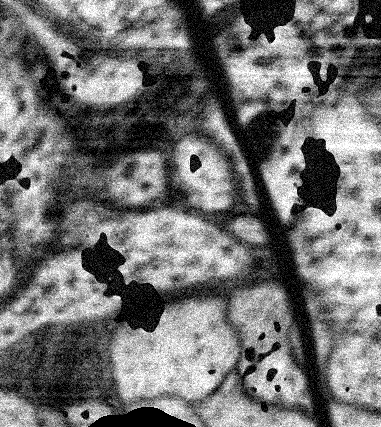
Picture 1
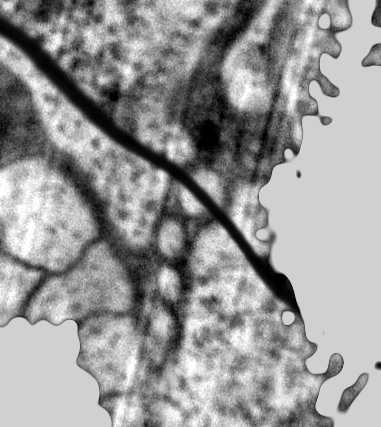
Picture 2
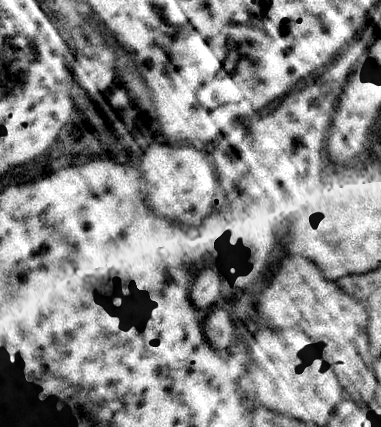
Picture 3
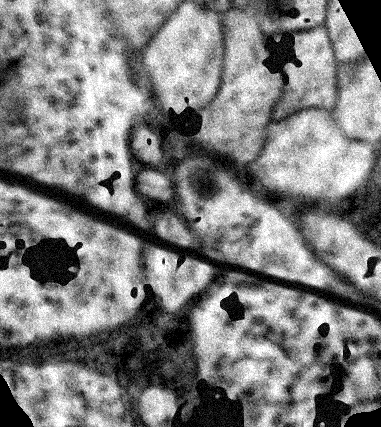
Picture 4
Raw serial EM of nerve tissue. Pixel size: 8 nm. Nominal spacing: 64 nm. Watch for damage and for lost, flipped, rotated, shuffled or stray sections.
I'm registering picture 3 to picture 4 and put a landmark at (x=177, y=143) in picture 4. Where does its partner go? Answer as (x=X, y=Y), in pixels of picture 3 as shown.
(x=246, y=312)

